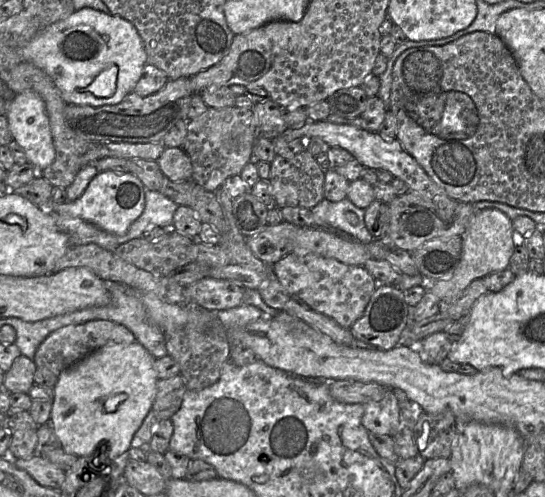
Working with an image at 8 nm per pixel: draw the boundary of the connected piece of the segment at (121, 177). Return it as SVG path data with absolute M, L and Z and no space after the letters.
M104 171L90 181L78 199L58 205L56 212L63 216L80 218L109 233L124 235L144 211L145 191L146 188L140 179L130 172Z

